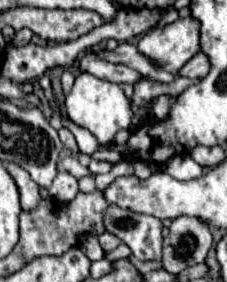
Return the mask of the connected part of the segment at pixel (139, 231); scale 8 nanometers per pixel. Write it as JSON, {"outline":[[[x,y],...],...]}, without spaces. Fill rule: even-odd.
{"outline":[[[116,204],[104,210],[104,228],[124,242],[138,260],[160,260],[162,222],[148,214],[138,214]]]}

